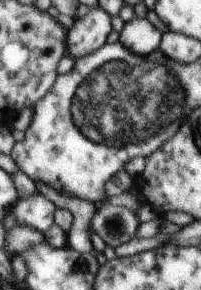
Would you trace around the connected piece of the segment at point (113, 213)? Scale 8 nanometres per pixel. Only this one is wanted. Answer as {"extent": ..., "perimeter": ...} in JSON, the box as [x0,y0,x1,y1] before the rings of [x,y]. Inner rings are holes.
{"extent":[91,203,141,249],"perimeter":[[[111,203],[103,204],[91,222],[91,228],[114,249],[129,244],[139,234],[141,225],[136,210]]]}

